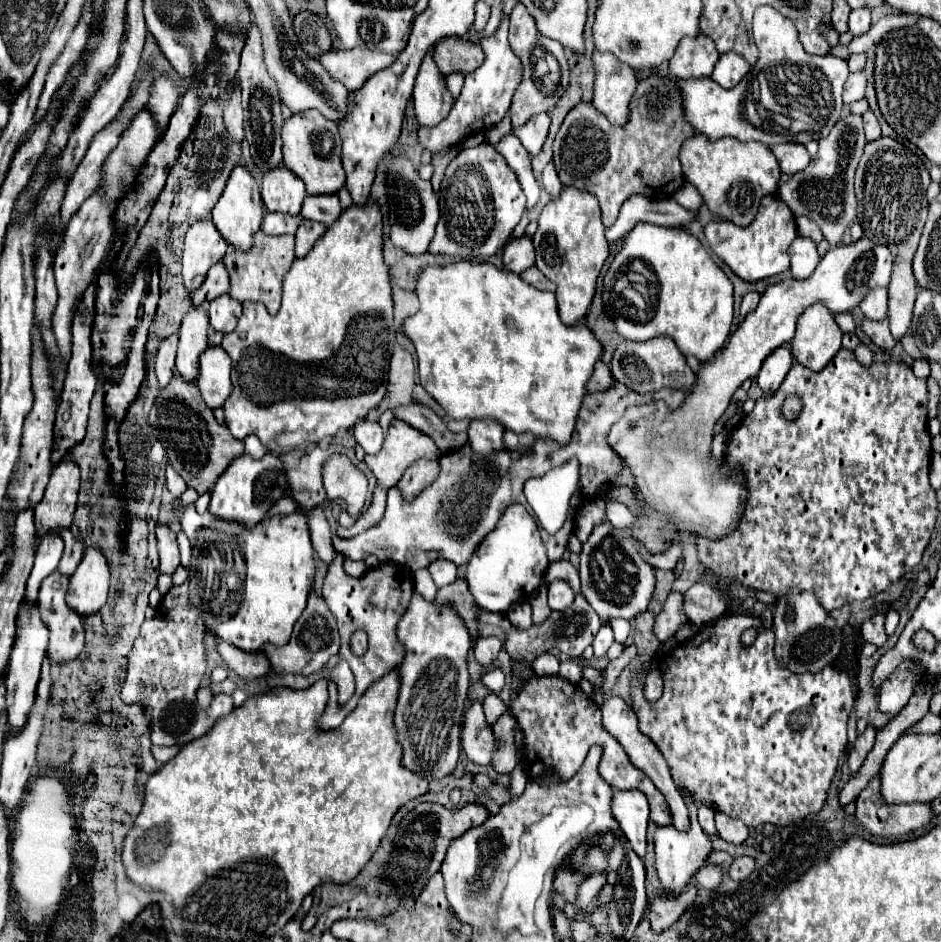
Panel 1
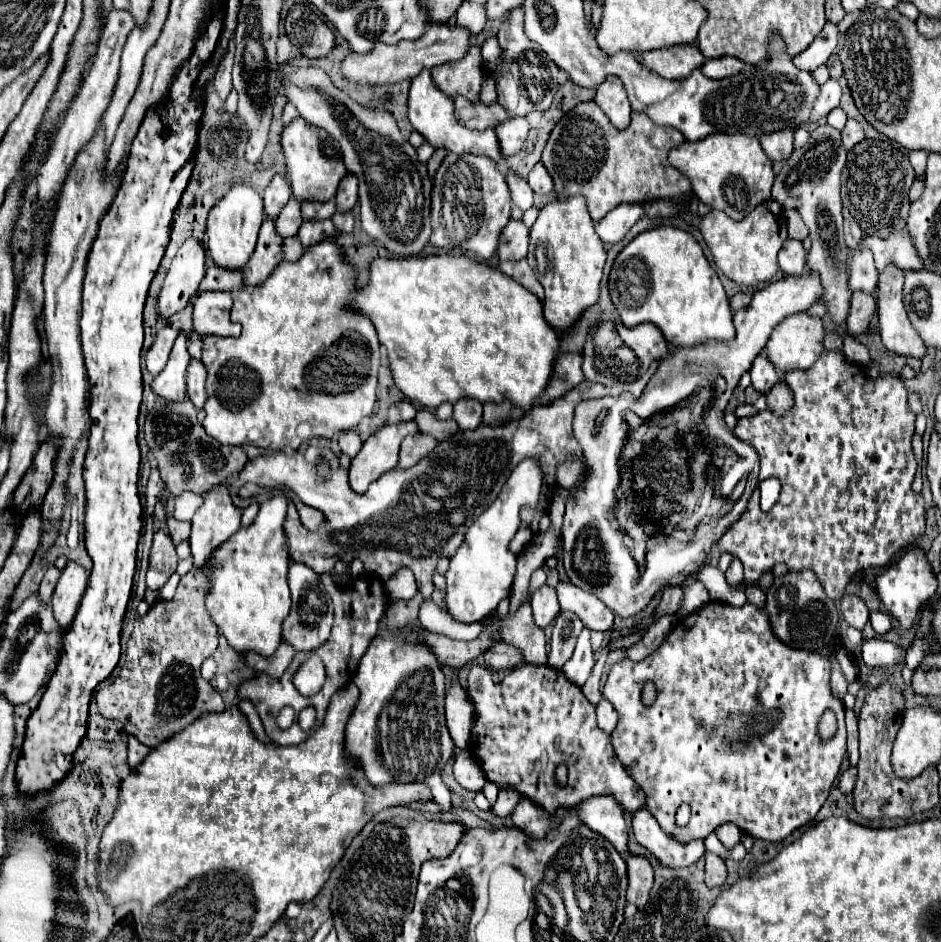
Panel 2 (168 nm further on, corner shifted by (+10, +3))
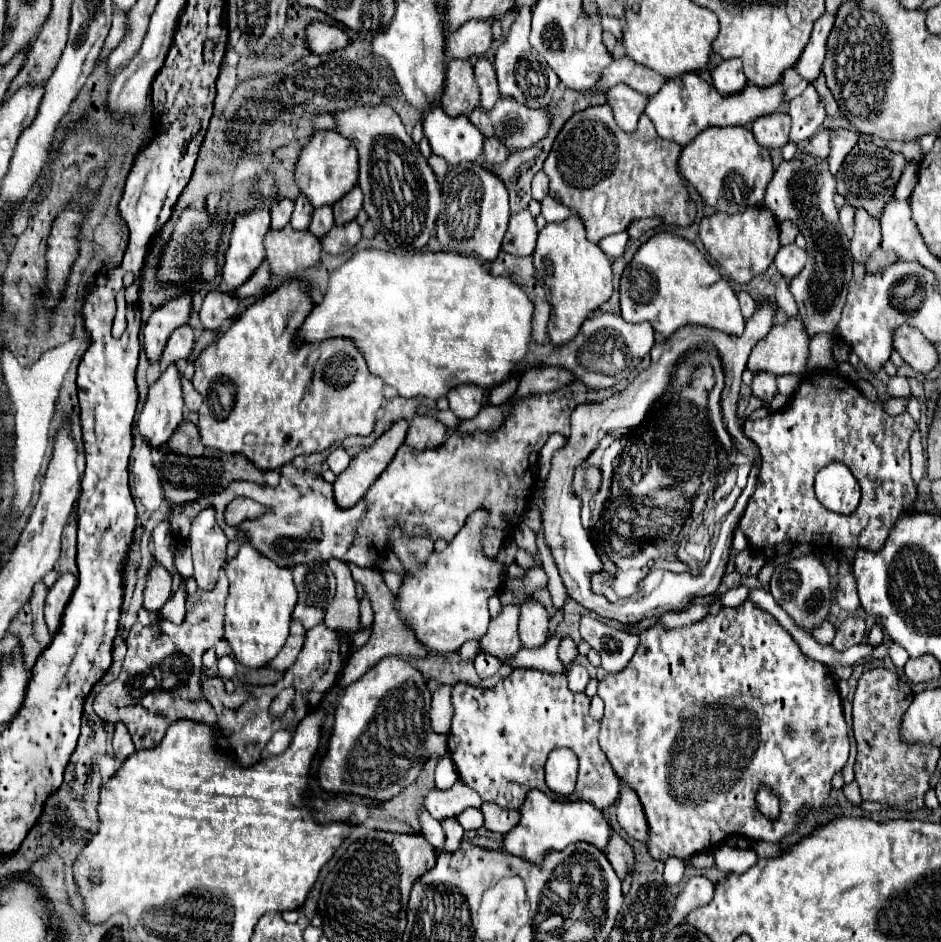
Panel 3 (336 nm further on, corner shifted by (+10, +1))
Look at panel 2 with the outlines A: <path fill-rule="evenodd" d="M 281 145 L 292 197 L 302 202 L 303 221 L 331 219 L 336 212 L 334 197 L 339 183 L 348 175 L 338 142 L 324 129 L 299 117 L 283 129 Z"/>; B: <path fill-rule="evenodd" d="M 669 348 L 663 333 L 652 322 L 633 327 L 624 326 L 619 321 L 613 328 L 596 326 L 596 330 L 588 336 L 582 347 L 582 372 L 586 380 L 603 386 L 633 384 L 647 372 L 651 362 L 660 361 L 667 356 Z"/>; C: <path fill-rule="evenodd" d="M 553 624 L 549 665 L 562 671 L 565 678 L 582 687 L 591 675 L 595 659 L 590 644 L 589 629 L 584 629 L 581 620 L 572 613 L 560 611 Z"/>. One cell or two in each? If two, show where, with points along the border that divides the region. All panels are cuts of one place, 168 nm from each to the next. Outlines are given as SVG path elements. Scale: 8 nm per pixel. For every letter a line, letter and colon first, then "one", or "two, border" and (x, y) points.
A: two, border (333, 199), (321, 202), (302, 202)
B: one
C: two, border (583, 628), (578, 634), (572, 654), (561, 666), (562, 670)

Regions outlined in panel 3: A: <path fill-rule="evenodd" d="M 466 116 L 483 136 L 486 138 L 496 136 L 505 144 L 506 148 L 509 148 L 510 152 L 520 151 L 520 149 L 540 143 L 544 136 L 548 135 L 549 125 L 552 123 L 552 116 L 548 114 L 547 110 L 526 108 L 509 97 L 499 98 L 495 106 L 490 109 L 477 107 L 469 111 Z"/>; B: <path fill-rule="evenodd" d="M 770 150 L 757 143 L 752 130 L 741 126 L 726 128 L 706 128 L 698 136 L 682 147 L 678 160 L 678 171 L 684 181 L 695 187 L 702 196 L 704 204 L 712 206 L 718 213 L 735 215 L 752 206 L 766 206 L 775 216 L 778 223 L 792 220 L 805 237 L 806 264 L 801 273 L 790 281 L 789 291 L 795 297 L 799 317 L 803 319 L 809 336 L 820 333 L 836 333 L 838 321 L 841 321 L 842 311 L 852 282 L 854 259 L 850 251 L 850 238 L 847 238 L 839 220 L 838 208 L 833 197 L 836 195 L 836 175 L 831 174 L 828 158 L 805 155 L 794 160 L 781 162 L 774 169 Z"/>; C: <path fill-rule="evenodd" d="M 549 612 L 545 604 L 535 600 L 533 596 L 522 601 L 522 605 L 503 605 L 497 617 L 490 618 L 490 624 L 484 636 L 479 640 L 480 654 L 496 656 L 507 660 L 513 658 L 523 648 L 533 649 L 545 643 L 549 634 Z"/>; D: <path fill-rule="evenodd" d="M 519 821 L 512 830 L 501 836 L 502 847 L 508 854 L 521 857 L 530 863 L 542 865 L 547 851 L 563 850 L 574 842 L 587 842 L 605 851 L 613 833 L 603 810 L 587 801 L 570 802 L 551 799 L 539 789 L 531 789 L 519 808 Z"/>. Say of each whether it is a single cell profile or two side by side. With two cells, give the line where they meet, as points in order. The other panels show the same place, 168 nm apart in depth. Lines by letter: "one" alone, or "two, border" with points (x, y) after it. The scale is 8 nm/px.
A: one
B: two, border (776, 170), (766, 185), (763, 198), (764, 204)
C: two, border (520, 607), (517, 634), (523, 647)
D: one

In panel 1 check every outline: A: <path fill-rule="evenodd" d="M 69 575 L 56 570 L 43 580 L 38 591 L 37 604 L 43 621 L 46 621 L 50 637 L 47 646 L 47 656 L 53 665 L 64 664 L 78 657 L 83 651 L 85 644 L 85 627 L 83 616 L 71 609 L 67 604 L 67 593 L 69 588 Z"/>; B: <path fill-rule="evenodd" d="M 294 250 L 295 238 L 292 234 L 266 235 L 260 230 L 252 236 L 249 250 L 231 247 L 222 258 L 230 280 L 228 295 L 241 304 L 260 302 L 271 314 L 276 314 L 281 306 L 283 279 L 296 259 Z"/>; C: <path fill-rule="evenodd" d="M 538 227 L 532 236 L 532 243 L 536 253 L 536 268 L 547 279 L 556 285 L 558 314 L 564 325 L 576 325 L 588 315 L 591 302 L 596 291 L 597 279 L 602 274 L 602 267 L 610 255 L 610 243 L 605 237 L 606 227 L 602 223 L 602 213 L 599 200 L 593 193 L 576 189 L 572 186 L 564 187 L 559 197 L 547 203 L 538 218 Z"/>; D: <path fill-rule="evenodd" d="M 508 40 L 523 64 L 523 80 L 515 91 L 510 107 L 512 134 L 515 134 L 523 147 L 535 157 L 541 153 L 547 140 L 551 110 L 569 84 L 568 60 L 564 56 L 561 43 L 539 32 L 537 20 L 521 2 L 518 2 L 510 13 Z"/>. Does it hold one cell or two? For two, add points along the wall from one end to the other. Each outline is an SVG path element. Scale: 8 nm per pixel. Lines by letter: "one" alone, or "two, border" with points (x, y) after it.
A: one
B: one
C: one
D: two, border (550, 112), (543, 111), (535, 114), (521, 127), (512, 128)

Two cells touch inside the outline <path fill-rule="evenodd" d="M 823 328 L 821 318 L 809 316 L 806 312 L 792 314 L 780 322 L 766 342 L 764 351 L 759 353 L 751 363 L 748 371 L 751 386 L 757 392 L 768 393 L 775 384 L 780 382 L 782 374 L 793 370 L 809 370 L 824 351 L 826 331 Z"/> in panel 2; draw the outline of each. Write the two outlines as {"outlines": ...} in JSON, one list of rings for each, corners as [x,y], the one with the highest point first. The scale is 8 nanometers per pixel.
{"outlines":[[[[806,312],[792,314],[774,328],[763,353],[781,374],[793,370],[809,370],[824,351],[826,331],[823,328],[821,318],[809,316]]],[[[759,353],[755,360],[751,363],[748,371],[751,377],[751,386],[757,392],[768,393],[781,380],[782,374],[768,362],[765,354]]]]}

